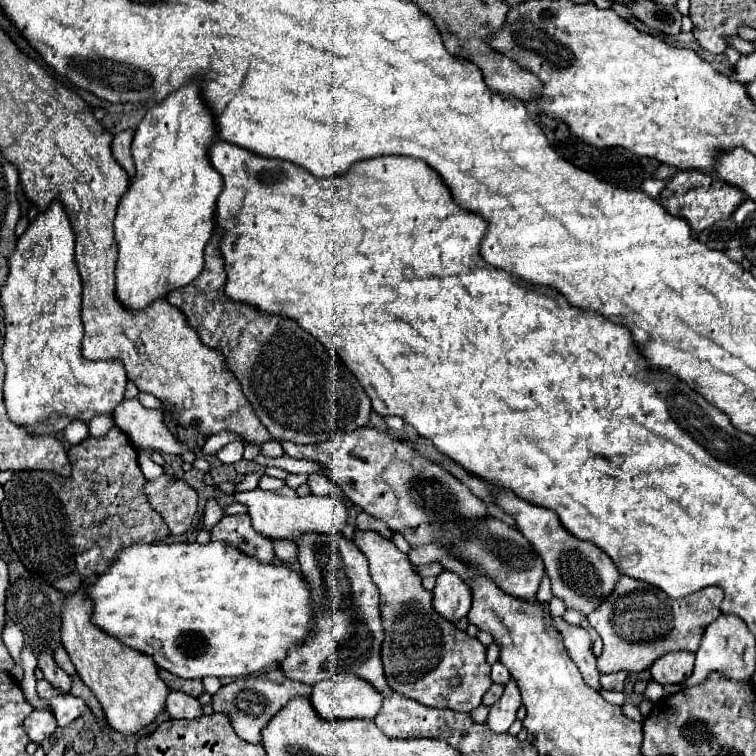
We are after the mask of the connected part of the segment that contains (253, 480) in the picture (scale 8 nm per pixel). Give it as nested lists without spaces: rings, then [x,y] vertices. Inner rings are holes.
[[[250,472],[250,474],[246,474],[246,478],[236,486],[236,490],[252,490],[252,488],[258,486],[260,478],[262,478],[260,472]]]

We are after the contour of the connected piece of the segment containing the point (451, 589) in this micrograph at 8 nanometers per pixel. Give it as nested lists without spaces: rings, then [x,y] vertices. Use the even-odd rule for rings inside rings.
[[[444,570],[434,588],[434,610],[442,614],[446,620],[456,622],[464,618],[472,606],[472,594],[470,586],[454,572]]]

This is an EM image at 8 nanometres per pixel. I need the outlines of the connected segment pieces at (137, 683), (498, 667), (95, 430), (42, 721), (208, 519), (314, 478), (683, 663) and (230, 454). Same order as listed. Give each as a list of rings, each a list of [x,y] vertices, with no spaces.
[[[80,586],[76,594],[64,598],[60,628],[62,644],[76,666],[78,676],[98,698],[108,724],[118,732],[136,734],[160,714],[168,696],[168,686],[160,680],[158,666],[148,658],[148,654],[138,654],[138,650],[126,648],[118,638],[94,626],[92,610],[94,602],[88,598],[84,586]]]
[[[502,662],[492,664],[492,680],[494,682],[508,682],[510,680],[510,672]]]
[[[100,414],[100,418],[92,418],[92,422],[88,424],[92,436],[104,436],[112,426],[114,426],[114,418],[104,418],[104,414]]]
[[[42,708],[42,710],[32,710],[32,714],[24,720],[24,732],[28,734],[28,738],[36,744],[40,744],[44,738],[52,736],[54,730],[58,728],[56,718],[50,710]]]
[[[210,498],[204,506],[204,526],[212,528],[220,518],[222,518],[222,508],[218,506],[218,502],[214,498]]]
[[[312,474],[312,476],[308,478],[308,486],[310,486],[312,494],[332,494],[332,492],[334,492],[334,490],[330,490],[330,488],[332,488],[332,486],[330,486],[330,480],[324,478],[322,474]]]
[[[670,652],[658,658],[650,672],[658,684],[682,684],[694,668],[694,652]]]
[[[226,444],[224,448],[220,448],[220,450],[216,452],[216,456],[218,456],[218,460],[224,462],[224,464],[234,464],[234,462],[242,460],[242,452],[244,452],[242,444]]]

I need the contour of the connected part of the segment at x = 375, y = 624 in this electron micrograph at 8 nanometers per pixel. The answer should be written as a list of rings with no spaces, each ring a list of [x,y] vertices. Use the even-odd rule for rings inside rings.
[[[302,534],[296,548],[302,574],[312,586],[316,624],[310,640],[300,648],[290,650],[288,658],[280,664],[284,674],[298,682],[316,684],[338,672],[352,672],[368,680],[384,694],[384,698],[388,698],[392,690],[380,662],[384,634],[378,612],[378,590],[368,574],[368,560],[354,542],[340,534],[336,534],[336,538],[330,534]]]

